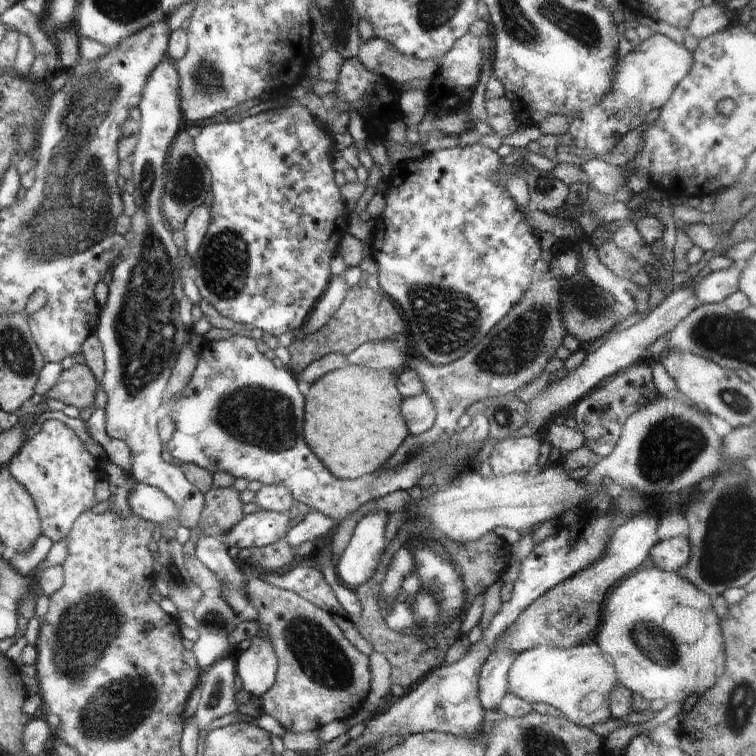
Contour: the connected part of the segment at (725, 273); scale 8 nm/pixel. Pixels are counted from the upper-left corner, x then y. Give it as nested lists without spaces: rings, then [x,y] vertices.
[[[743,265],[733,266],[720,271],[710,272],[696,286],[696,304],[706,306],[707,303],[722,303],[730,294],[739,291],[740,276]]]

